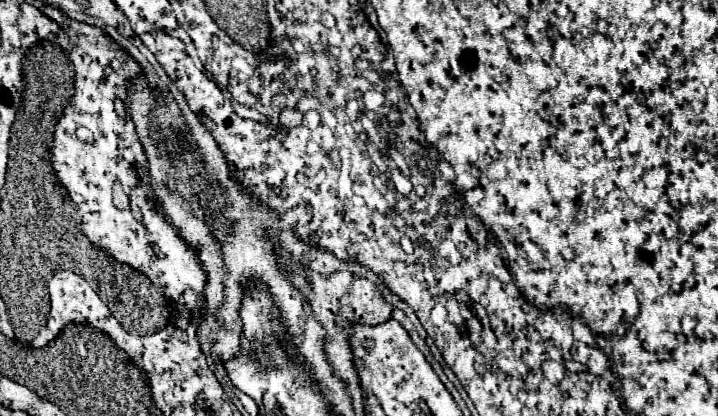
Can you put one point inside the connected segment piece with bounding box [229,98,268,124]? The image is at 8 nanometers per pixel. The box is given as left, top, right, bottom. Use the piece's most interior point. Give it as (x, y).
(245, 112)

